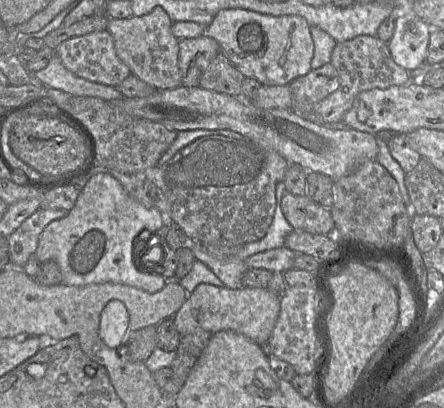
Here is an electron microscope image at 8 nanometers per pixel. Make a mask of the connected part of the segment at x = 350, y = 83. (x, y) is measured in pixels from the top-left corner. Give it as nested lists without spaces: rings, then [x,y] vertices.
[[[360,35],[351,40],[337,43],[332,52],[331,63],[338,71],[340,77],[339,87],[315,105],[312,112],[299,114],[305,119],[318,124],[342,121],[346,112],[352,107],[355,98],[362,91],[406,85],[414,81],[412,72],[399,66],[393,60],[388,44],[377,36]]]

